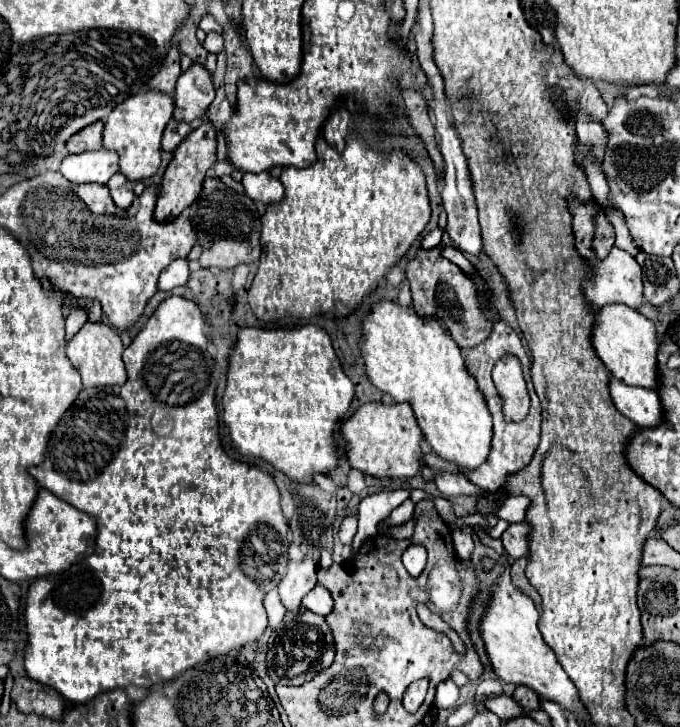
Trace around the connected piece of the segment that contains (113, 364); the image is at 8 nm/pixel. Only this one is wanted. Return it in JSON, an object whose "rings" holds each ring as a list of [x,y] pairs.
{"rings":[[[85,322],[81,330],[69,340],[67,344],[67,356],[71,364],[79,370],[83,378],[83,386],[113,386],[113,384],[125,384],[125,364],[122,360],[123,344],[121,338],[111,326],[103,322]]]}

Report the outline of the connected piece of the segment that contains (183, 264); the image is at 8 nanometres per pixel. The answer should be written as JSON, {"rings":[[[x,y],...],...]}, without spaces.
{"rings":[[[179,258],[175,260],[171,266],[167,266],[161,276],[159,276],[159,290],[171,290],[177,286],[185,286],[189,280],[189,260],[187,258]]]}

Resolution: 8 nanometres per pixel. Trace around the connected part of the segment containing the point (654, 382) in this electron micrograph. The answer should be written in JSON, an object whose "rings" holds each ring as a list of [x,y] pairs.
{"rings":[[[609,304],[597,312],[595,332],[593,332],[595,352],[607,366],[607,370],[621,380],[627,386],[643,386],[651,390],[659,390],[659,362],[657,362],[657,350],[659,350],[659,338],[655,332],[655,324],[639,314],[637,310],[631,310],[623,304]]]}

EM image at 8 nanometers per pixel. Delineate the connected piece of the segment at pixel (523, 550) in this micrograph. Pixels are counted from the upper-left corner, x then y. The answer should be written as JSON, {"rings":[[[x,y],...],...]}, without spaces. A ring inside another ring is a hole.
{"rings":[[[513,524],[509,526],[503,536],[501,536],[501,542],[505,546],[505,550],[509,552],[509,556],[513,560],[519,560],[523,556],[527,556],[529,548],[527,548],[527,524]]]}

